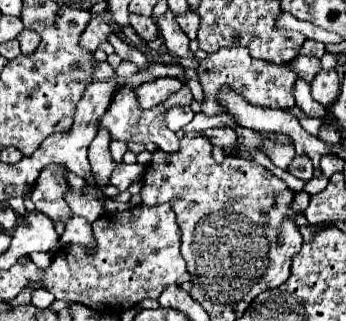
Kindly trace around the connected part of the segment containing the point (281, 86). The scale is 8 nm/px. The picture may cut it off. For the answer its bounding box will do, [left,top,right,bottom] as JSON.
[196,47,297,115]

